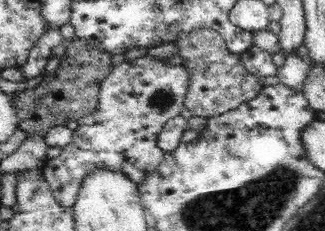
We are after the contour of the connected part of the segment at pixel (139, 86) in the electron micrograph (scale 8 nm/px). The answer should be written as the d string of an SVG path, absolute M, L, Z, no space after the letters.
M144 55L131 61L114 66L111 74L101 82L98 105L94 111L78 118L78 128L72 131L71 142L51 160L45 162L42 173L55 200L64 208L73 208L83 179L95 167L107 167L123 172L137 186L163 160L164 150L158 145L157 137L163 125L185 109L185 93L189 86L189 71L183 66L164 64L163 59Z

